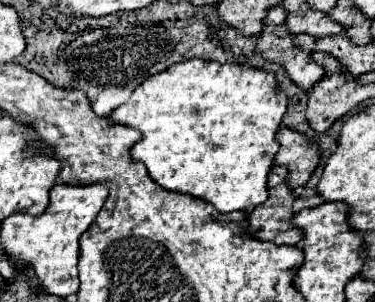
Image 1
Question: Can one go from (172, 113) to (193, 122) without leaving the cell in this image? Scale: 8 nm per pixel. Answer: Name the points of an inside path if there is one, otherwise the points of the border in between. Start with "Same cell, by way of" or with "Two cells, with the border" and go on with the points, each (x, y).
Same cell, by way of (181, 117)

